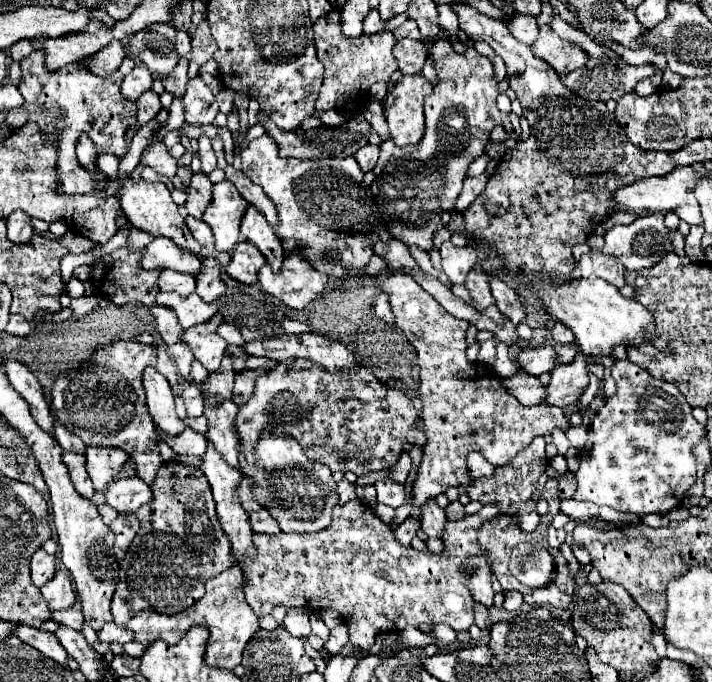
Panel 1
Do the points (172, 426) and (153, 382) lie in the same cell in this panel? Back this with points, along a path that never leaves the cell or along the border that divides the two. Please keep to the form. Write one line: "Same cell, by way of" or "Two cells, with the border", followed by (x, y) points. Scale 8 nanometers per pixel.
Same cell, by way of (160, 405)

